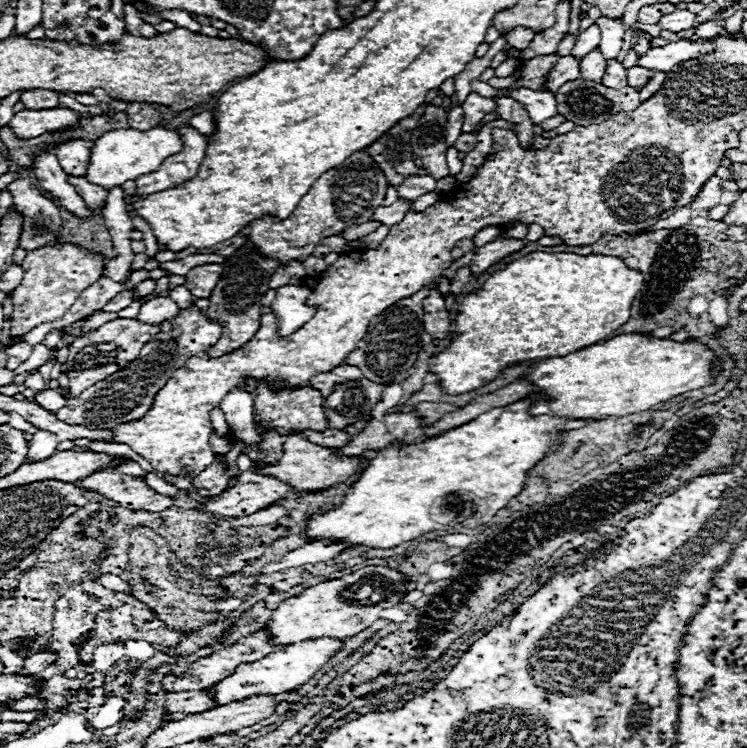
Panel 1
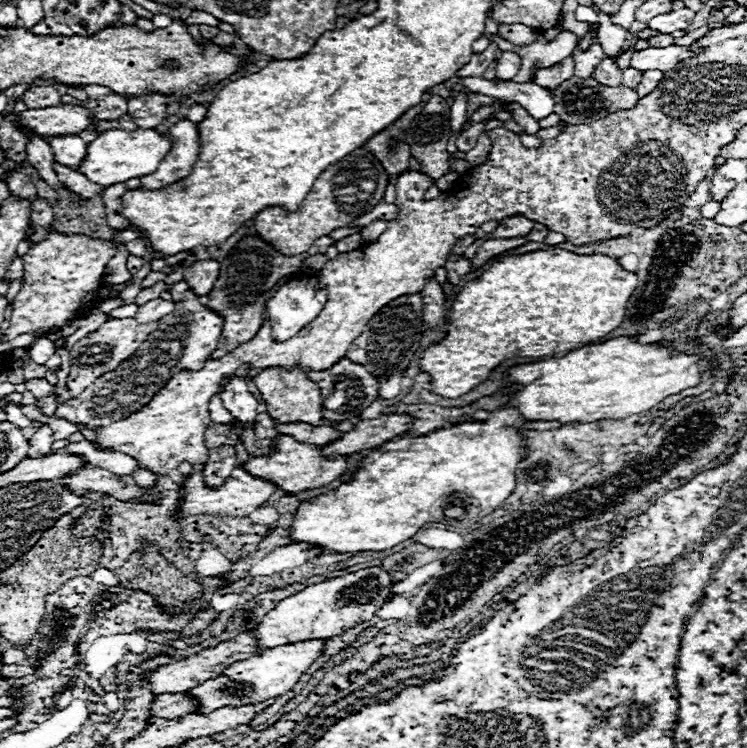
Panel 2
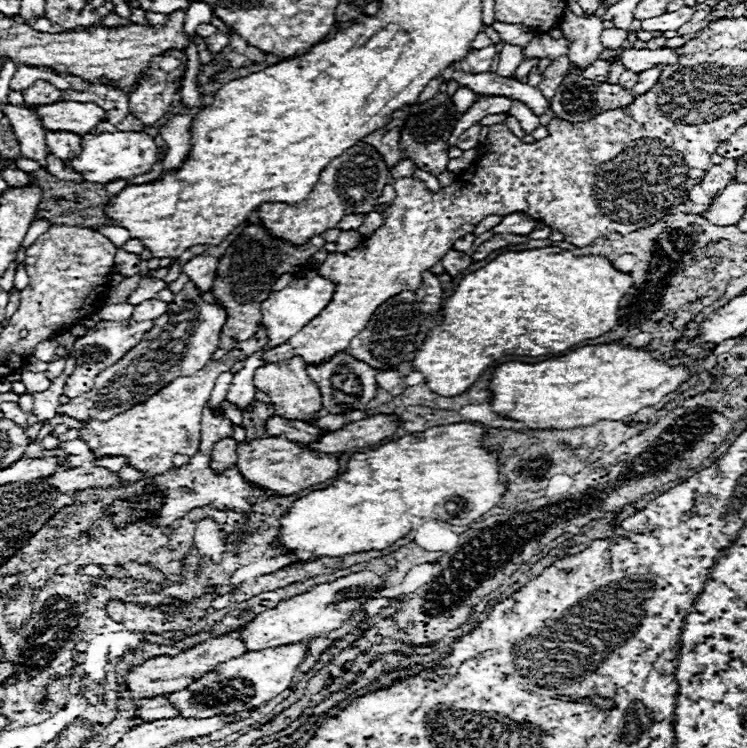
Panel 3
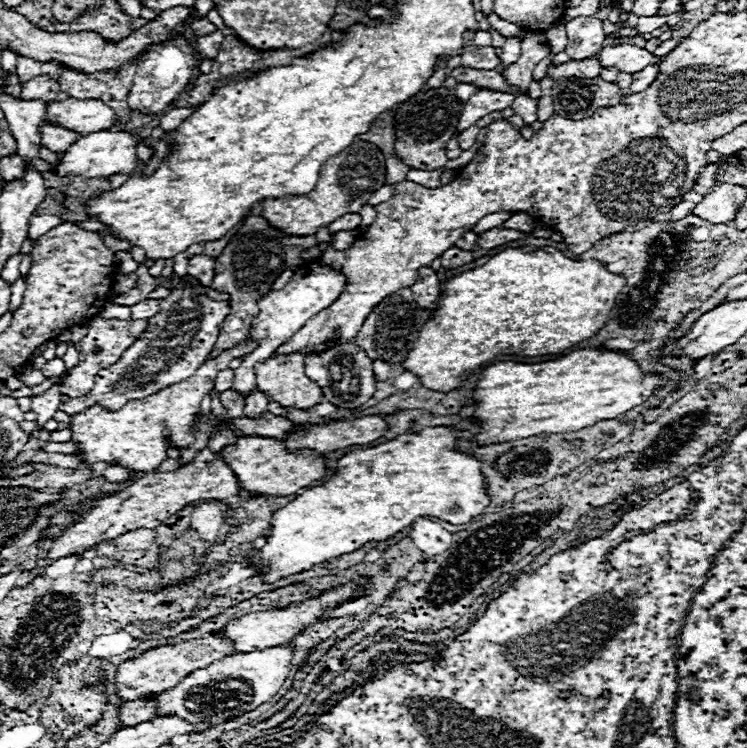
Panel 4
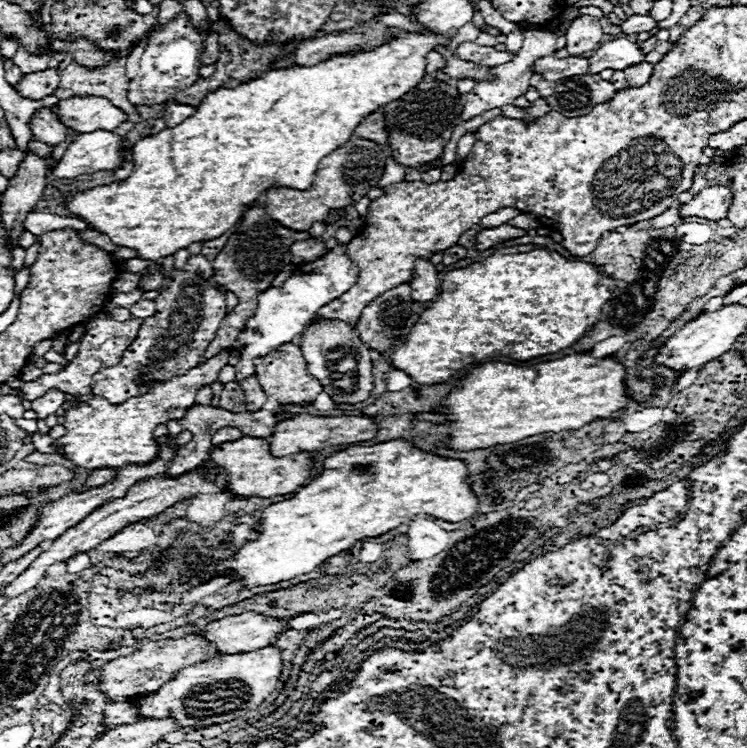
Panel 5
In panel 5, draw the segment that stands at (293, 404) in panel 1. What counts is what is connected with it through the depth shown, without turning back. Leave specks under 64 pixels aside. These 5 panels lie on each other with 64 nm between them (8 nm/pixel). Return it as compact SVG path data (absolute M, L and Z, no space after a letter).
M294 342L282 344L280 348L276 348L276 352L270 352L268 356L258 356L256 358L256 376L260 380L262 390L268 394L268 398L272 402L278 404L310 404L314 402L314 398L322 392L322 384L308 374L308 364L304 360L304 354L300 350L300 346L296 346Z

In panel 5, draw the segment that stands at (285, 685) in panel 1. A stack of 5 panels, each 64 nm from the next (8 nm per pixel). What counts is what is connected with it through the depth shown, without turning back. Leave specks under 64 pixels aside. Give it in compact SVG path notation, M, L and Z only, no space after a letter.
M260 648L254 652L242 654L224 654L214 656L208 662L192 664L182 668L174 680L160 686L156 692L136 698L140 704L138 712L144 718L164 718L172 716L180 726L212 726L236 720L244 716L248 710L254 710L262 704L270 692L274 692L278 684L278 676L282 670L282 656L278 648Z

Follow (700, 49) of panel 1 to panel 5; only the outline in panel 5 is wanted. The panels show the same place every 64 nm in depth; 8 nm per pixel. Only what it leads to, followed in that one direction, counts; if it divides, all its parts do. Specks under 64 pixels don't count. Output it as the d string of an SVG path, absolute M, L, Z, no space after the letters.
M626 38L602 42L600 48L596 48L596 52L592 52L588 56L588 66L590 66L592 74L598 74L606 68L624 70L638 62L644 62L644 54L640 52L640 48L634 42L630 42Z

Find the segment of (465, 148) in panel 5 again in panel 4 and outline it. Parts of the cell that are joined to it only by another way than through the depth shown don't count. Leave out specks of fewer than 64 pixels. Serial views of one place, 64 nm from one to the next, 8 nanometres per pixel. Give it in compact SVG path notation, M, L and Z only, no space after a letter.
M476 126L464 130L464 132L458 136L458 146L460 146L460 150L468 150L470 146L474 146L478 132L480 132L480 128L476 128Z

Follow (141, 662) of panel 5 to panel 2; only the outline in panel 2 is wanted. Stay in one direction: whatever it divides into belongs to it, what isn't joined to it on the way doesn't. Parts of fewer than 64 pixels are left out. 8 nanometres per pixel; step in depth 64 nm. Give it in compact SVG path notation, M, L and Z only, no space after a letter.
M238 634L236 638L232 640L224 640L212 648L204 648L200 650L198 654L192 654L184 660L178 660L178 662L172 662L172 664L164 664L164 666L158 666L156 670L150 670L144 674L150 690L154 694L164 694L164 692L186 692L190 688L194 688L196 684L202 684L204 680L208 678L214 678L214 676L220 676L224 668L228 668L228 664L232 662L238 662L238 660L246 660L248 656L252 654L258 654L260 648L254 644L254 638L252 634Z

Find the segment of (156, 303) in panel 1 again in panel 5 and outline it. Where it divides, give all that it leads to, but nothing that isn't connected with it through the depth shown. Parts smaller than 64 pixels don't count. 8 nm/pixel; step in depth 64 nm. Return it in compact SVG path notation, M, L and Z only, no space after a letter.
M138 300L134 306L130 306L132 318L148 318L154 316L154 312L156 312L156 304L152 300Z

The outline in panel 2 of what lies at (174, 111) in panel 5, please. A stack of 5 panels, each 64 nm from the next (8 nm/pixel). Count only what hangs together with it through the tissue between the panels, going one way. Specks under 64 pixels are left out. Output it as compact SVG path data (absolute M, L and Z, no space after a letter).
M188 118L178 120L172 124L166 134L168 140L172 140L172 152L164 156L160 162L160 168L148 176L142 178L142 188L154 190L154 188L164 188L184 176L190 174L192 164L196 162L198 156L198 132L194 122Z

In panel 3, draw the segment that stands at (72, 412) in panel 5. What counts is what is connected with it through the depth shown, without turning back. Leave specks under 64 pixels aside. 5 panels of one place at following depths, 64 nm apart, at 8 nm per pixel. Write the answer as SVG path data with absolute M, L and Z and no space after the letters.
M264 330L256 332L252 340L236 344L236 348L228 352L228 356L222 356L220 360L210 360L200 372L192 376L176 378L172 384L164 386L164 390L156 392L156 396L150 396L144 404L134 404L132 408L128 408L128 412L122 412L108 422L84 420L84 428L80 428L80 440L88 444L94 456L126 456L130 466L140 472L156 476L170 470L174 454L194 456L198 452L202 408L210 398L218 374L228 372L236 360L244 360L246 356L258 352L266 342L268 334Z

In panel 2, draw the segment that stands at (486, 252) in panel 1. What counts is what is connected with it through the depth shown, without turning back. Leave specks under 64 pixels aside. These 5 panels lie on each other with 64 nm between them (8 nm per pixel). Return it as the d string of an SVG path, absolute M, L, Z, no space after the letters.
M494 238L494 240L486 240L482 244L482 250L486 250L490 256L496 256L500 252L506 252L522 244L526 244L526 238Z

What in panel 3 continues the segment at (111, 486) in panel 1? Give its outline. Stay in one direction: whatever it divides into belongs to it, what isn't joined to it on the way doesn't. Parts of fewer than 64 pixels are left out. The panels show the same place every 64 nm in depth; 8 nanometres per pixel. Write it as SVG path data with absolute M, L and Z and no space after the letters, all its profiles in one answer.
M86 466L86 468L70 468L70 470L56 470L52 476L44 478L50 486L54 486L58 492L68 492L74 494L76 490L82 488L92 488L92 486L116 486L122 484L122 480L108 472L106 468L98 466Z

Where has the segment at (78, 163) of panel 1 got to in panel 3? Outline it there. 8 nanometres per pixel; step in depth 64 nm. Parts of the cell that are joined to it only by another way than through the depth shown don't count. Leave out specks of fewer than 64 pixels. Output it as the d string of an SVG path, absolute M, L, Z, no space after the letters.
M46 132L48 150L60 160L74 158L82 150L80 140L82 140L82 136L72 134L72 132Z

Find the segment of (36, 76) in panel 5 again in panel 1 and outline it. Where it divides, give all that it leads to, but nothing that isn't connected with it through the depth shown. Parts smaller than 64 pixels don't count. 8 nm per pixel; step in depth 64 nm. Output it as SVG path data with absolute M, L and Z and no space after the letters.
M36 88L36 90L28 90L20 96L20 102L24 102L24 106L28 110L44 110L44 108L56 108L58 106L58 94L56 92L48 92L44 88Z

